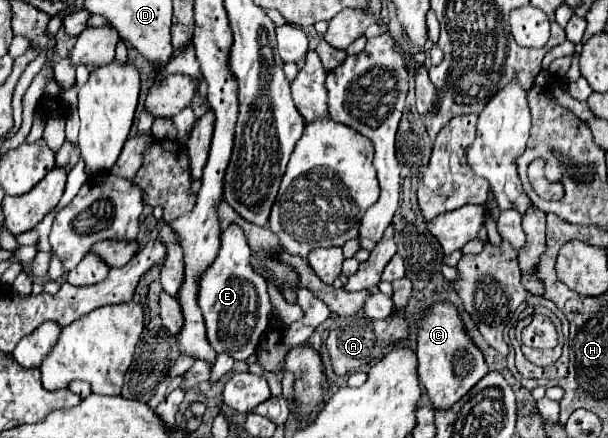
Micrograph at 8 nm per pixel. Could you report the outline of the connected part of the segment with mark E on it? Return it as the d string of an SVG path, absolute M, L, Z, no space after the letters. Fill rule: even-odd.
M236 223L226 227L220 235L220 251L202 275L198 297L210 345L216 353L228 353L236 361L246 361L256 351L256 343L260 343L260 335L272 319L266 279L254 271L250 257L252 251L244 239L244 229L236 227Z

